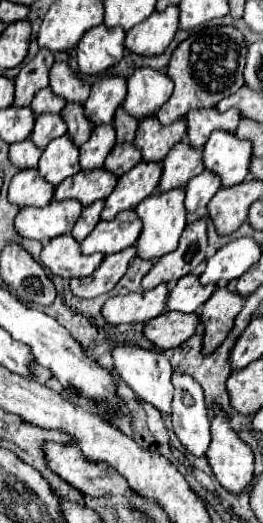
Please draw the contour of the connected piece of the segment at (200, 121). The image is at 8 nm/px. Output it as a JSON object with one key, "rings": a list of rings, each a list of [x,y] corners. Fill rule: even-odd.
{"rings":[[[211,108],[211,110],[191,110],[191,114],[187,114],[185,118],[187,118],[189,144],[195,148],[203,148],[213,130],[221,128],[227,132],[235,132],[241,114],[239,108],[231,108],[227,112],[219,112],[217,108]]]}

